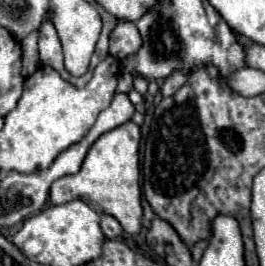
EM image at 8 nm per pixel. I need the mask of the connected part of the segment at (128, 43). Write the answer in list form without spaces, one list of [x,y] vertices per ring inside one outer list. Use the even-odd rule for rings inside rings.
[[[118,19],[116,27],[110,33],[110,55],[120,59],[120,55],[132,55],[134,51],[138,51],[140,45],[142,39],[138,35],[136,25],[132,21]]]

